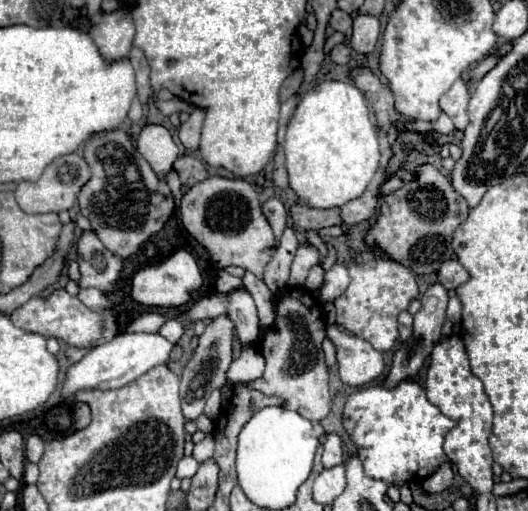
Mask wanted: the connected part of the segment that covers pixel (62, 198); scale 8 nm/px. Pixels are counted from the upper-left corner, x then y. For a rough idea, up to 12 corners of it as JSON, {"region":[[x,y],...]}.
{"region":[[78,152],[18,182],[26,214],[68,210],[90,178]]}

